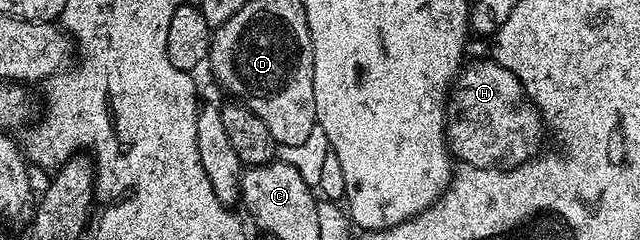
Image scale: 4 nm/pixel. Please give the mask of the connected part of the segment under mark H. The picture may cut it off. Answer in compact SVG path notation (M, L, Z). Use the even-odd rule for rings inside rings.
M492 57L464 64L451 91L451 118L445 124L445 141L449 144L454 160L460 161L467 167L502 169L528 164L542 150L541 131L543 135L541 112L534 107L533 100L525 94L523 85L515 77L515 73L500 67Z

